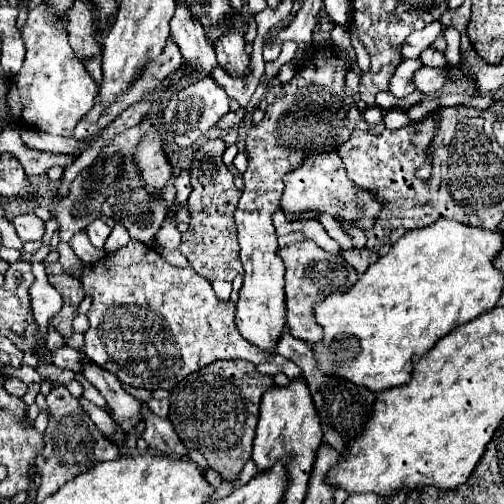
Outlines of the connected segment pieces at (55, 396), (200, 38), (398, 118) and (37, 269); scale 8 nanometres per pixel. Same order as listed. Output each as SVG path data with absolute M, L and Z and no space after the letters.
M56 385L50 391L48 407L50 407L50 419L48 429L44 433L44 449L36 457L36 467L38 473L42 475L42 483L38 487L38 501L44 501L66 481L74 479L80 473L90 471L94 465L120 457L120 449L106 437L102 437L102 433L90 421L78 399L72 397L64 385Z
M178 3L176 13L170 21L170 31L182 51L182 57L186 59L186 63L196 65L206 75L218 65L214 47L206 41L202 25L198 25L198 21L194 21L194 17L190 17L190 11L186 9L186 5Z
M386 111L384 123L386 123L388 129L398 129L398 127L404 125L404 117L402 117L402 113L398 113L398 111Z
M30 261L30 265L32 265L32 273L36 277L34 285L28 289L30 307L32 307L32 313L34 313L36 323L40 325L40 333L46 339L48 321L62 309L62 295L48 283L46 271L44 271L44 265L42 263Z

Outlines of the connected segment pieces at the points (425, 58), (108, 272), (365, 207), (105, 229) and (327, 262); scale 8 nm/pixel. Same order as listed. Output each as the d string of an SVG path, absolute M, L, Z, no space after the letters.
M426 49L426 51L422 51L420 61L422 61L422 65L428 65L428 67L444 67L444 65L446 65L444 55L442 55L440 51L436 51L436 49Z
M130 241L114 257L104 257L92 265L86 265L80 275L86 295L92 297L88 311L90 329L84 335L86 347L84 353L102 369L114 373L122 383L142 389L172 389L190 373L218 361L218 359L244 359L254 365L258 363L276 363L284 369L288 379L302 379L302 371L296 363L286 361L282 355L266 355L262 349L244 341L234 325L236 303L220 301L208 279L194 273L194 269L174 267L166 263L160 253L140 241Z
M336 151L330 153L314 153L314 157L306 157L296 169L286 173L284 177L284 195L282 195L282 209L284 213L304 213L314 209L316 213L330 213L334 217L344 217L350 225L366 231L372 227L374 215L378 215L380 205L370 197L370 193L360 195L356 187L346 177L346 169L342 169L342 159Z
M94 219L94 221L88 225L86 235L88 235L90 243L92 243L96 249L104 249L106 237L110 235L110 227L108 227L102 219Z
M310 239L278 249L278 257L282 257L286 265L286 307L288 307L290 335L308 343L318 343L322 341L322 329L314 321L314 305L320 303L324 297L328 297L330 293L334 293L336 289L352 287L358 275L354 267L350 267L340 255L332 255L320 249Z

